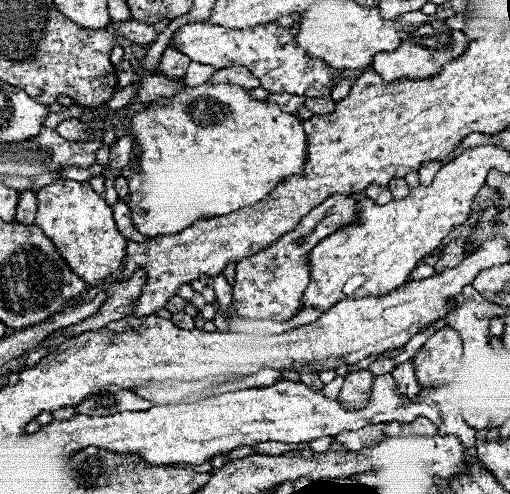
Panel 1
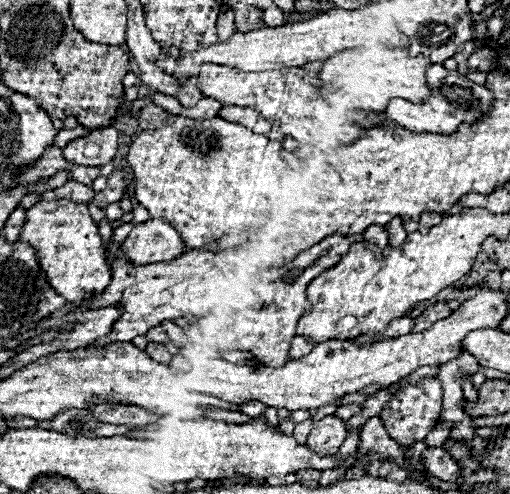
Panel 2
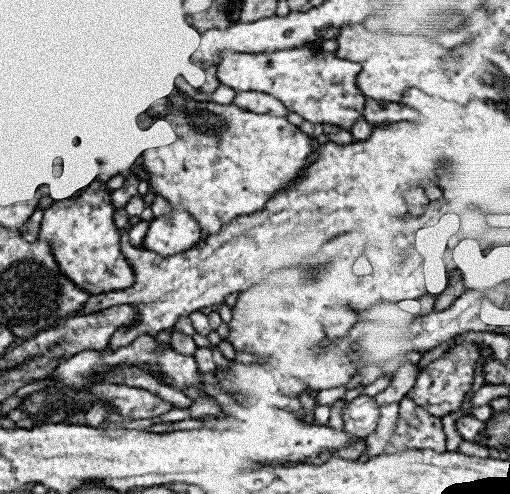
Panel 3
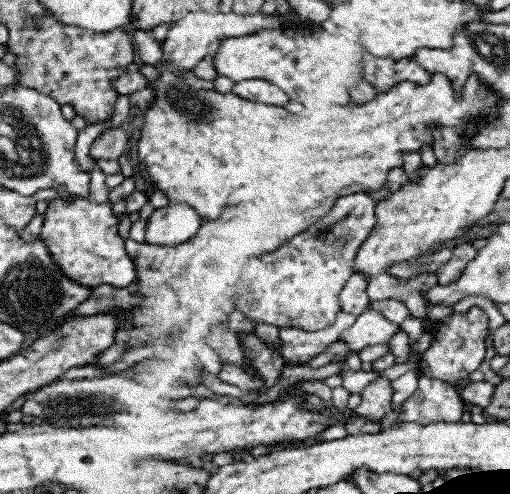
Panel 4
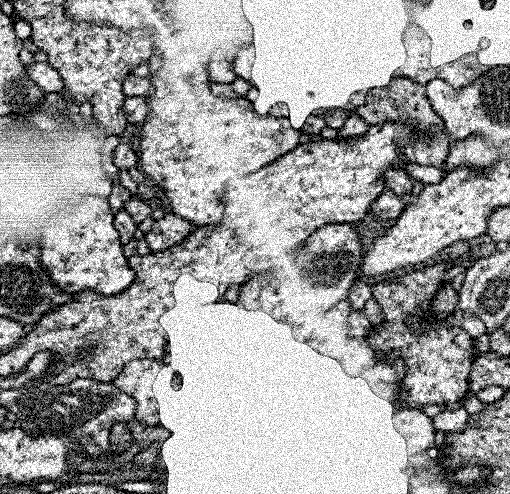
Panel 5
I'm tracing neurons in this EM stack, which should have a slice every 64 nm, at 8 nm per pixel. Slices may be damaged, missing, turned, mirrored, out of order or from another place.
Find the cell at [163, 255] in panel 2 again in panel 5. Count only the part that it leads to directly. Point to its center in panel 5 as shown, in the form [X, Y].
[171, 231]

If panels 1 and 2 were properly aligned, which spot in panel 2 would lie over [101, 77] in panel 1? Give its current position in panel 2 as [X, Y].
[109, 100]

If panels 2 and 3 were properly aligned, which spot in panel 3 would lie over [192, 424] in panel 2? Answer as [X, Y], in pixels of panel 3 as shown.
[226, 427]

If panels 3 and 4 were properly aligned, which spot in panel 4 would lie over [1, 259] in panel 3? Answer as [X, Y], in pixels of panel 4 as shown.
[5, 261]

